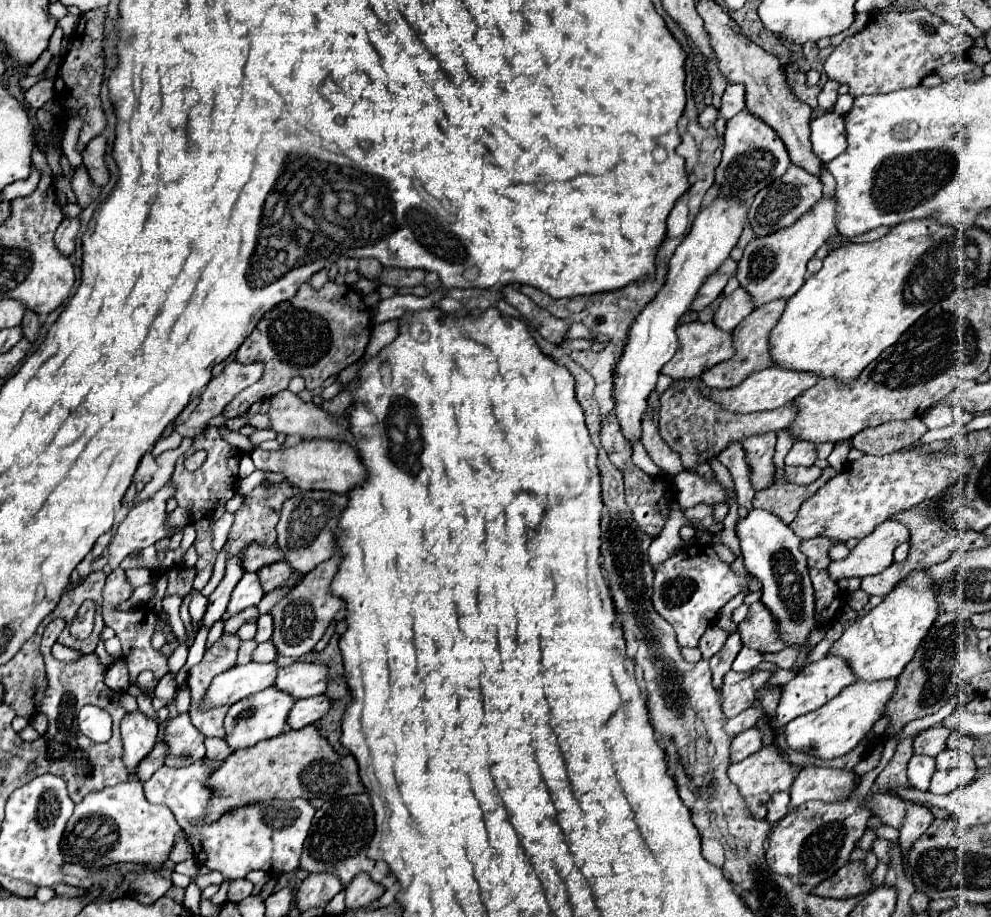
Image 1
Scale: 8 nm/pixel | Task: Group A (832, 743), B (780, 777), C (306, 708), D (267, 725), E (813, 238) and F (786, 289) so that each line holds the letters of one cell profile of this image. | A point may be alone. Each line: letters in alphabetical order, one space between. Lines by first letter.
A
B
C
D
E F

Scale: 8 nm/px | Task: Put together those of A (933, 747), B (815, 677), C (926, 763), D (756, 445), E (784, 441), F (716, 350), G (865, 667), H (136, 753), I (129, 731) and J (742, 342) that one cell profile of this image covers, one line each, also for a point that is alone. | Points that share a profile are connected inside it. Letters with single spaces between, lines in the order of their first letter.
A
B
C
D
E
F
G
H I
J

